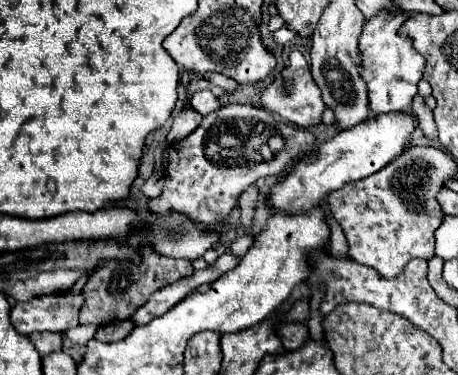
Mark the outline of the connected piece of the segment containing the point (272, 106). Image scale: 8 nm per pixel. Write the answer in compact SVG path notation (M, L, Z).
M300 51L290 53L290 65L268 85L262 89L262 103L266 105L268 111L280 115L284 121L294 123L298 127L312 127L322 121L322 113L326 109L322 101L322 93L316 87L308 63Z

